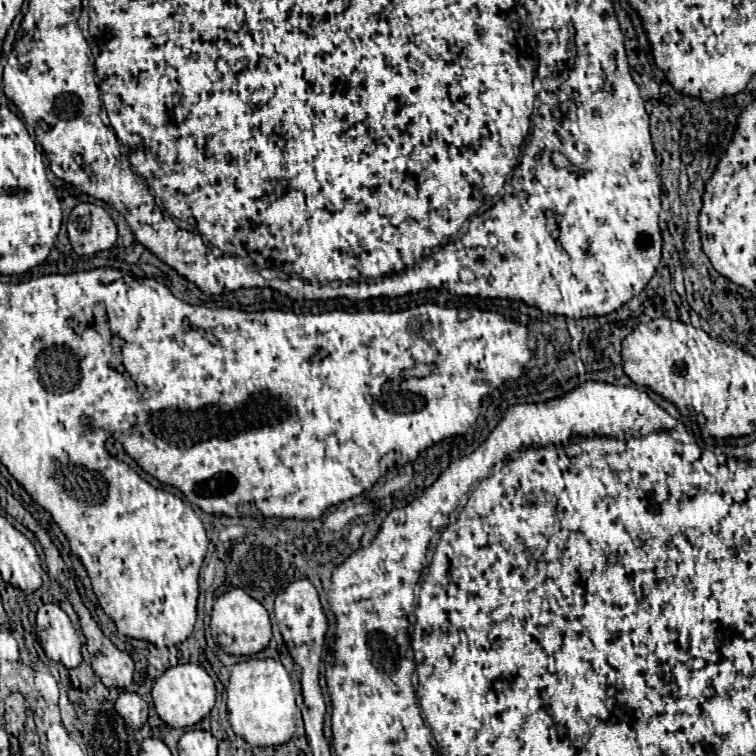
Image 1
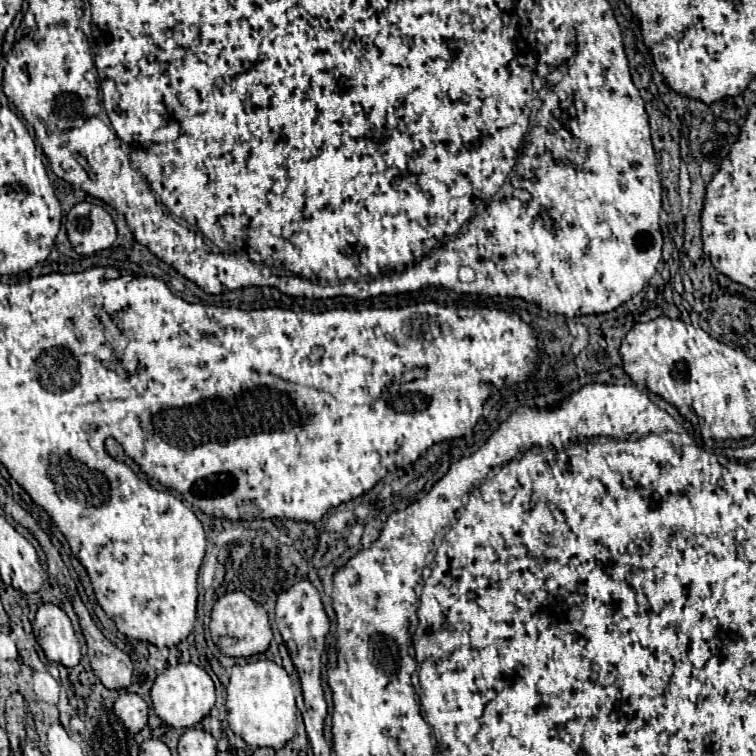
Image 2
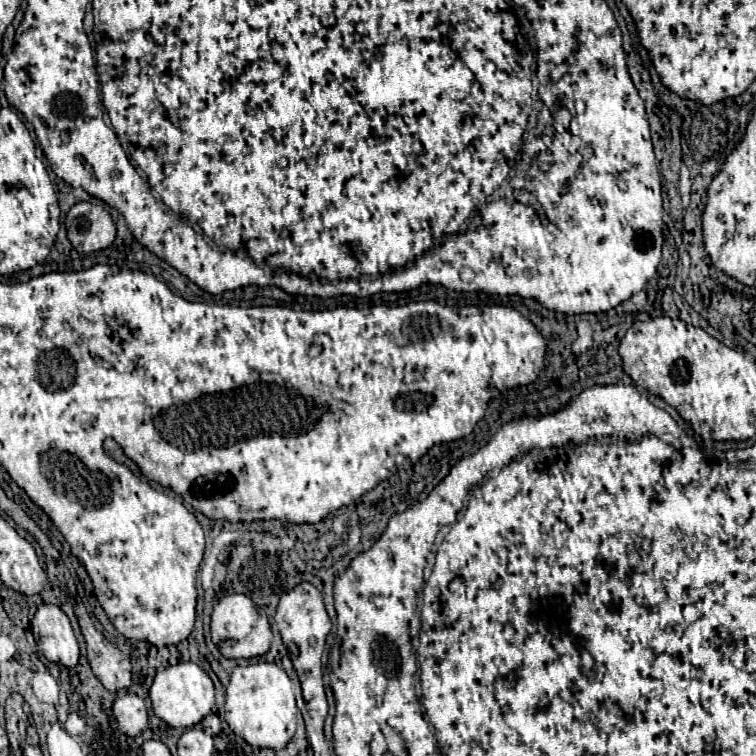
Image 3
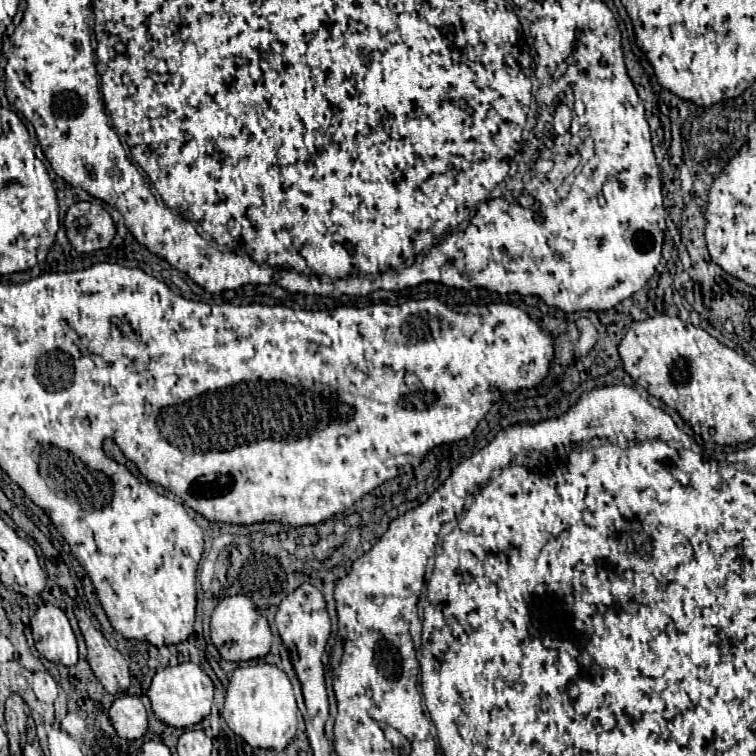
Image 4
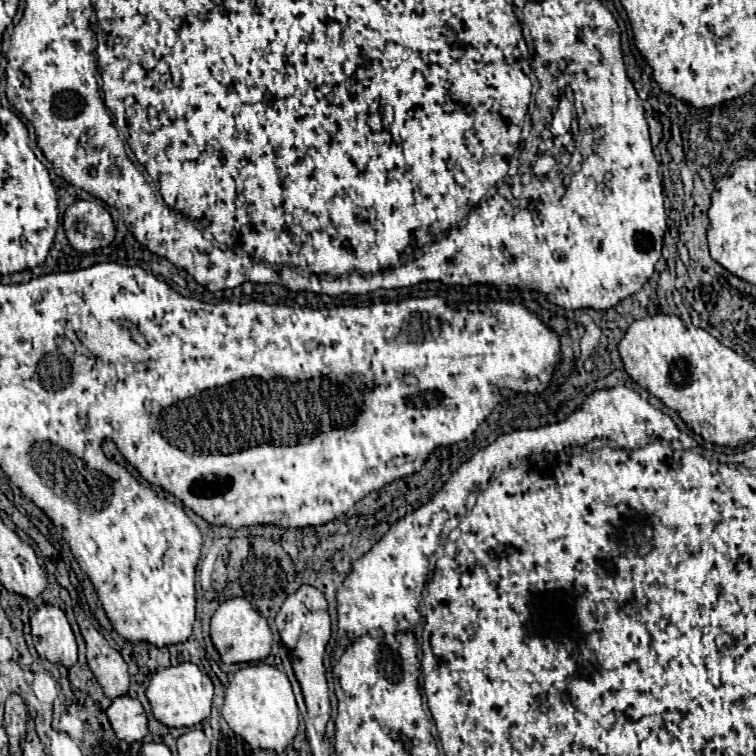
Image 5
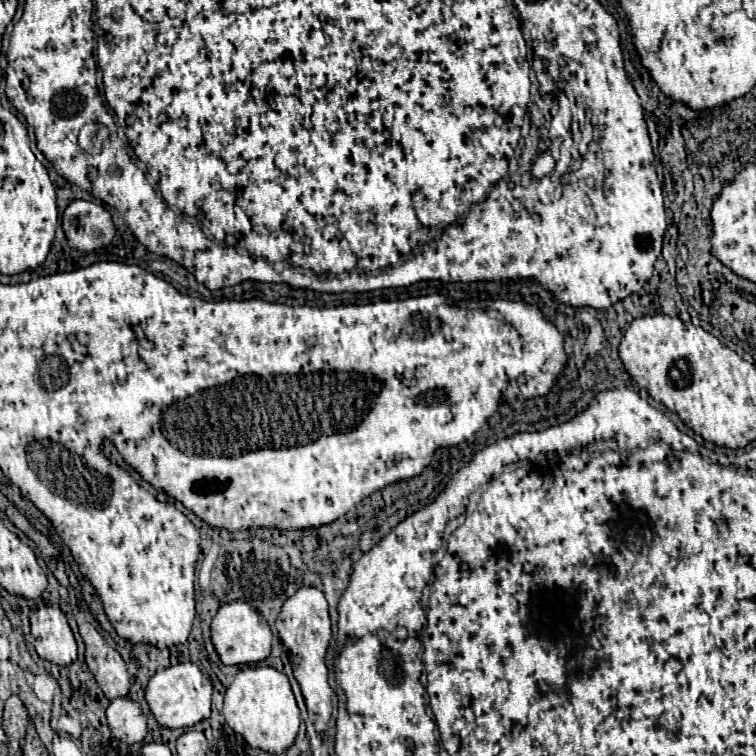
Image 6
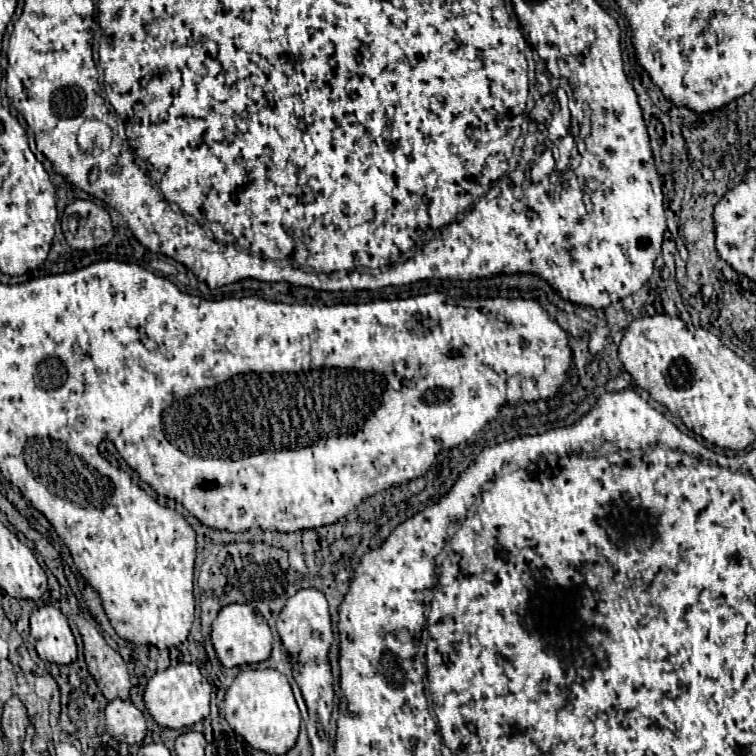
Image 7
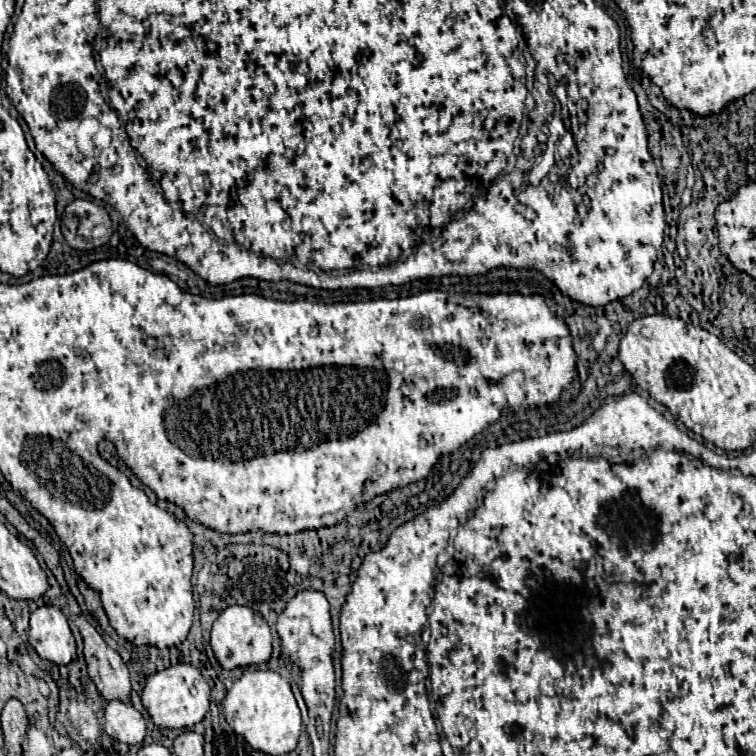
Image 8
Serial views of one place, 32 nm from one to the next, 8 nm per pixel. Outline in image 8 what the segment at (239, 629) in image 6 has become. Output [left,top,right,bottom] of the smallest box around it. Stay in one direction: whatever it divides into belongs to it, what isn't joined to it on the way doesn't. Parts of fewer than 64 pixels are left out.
[210,606,272,668]

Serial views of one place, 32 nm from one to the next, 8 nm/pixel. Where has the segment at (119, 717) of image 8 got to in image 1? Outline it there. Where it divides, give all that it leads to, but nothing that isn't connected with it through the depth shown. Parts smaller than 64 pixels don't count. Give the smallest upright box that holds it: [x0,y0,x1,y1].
[116,692,148,728]

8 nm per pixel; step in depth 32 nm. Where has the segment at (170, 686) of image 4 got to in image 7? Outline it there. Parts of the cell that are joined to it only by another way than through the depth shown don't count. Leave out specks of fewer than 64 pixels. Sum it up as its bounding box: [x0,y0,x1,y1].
[144,664,210,728]

